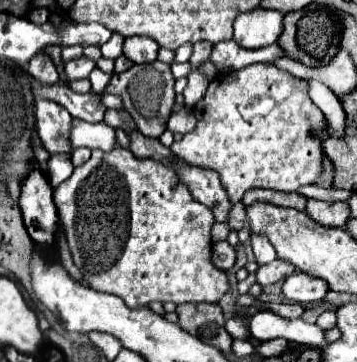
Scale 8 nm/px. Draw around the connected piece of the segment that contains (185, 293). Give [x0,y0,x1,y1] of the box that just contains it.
[54,146,228,308]

